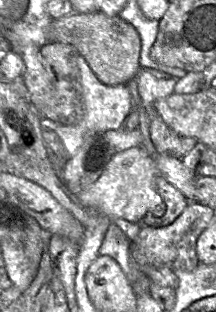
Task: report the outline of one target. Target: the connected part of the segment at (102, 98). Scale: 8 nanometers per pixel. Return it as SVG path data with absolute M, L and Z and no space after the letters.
M78 55L78 80L84 100L83 117L76 124L57 124L55 126L55 132L63 143L69 158L78 152L89 134L121 129L134 107L134 100L128 85L105 85L81 55Z

